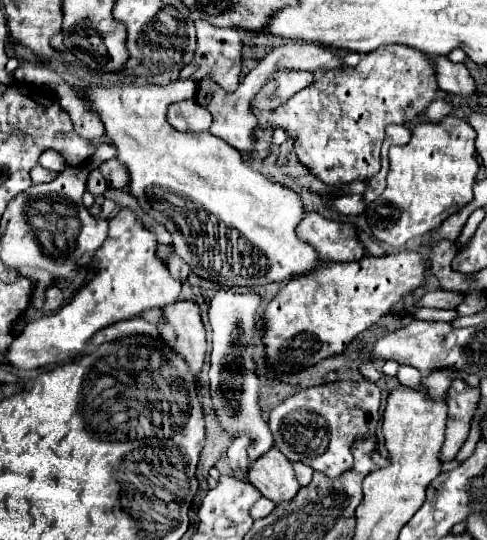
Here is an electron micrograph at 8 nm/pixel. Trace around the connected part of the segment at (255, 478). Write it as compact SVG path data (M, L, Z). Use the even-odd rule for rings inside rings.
M276 446L252 462L248 470L248 482L254 484L262 496L276 504L292 500L300 490L292 464L288 458L284 458L284 454L280 454L280 450L276 450Z

